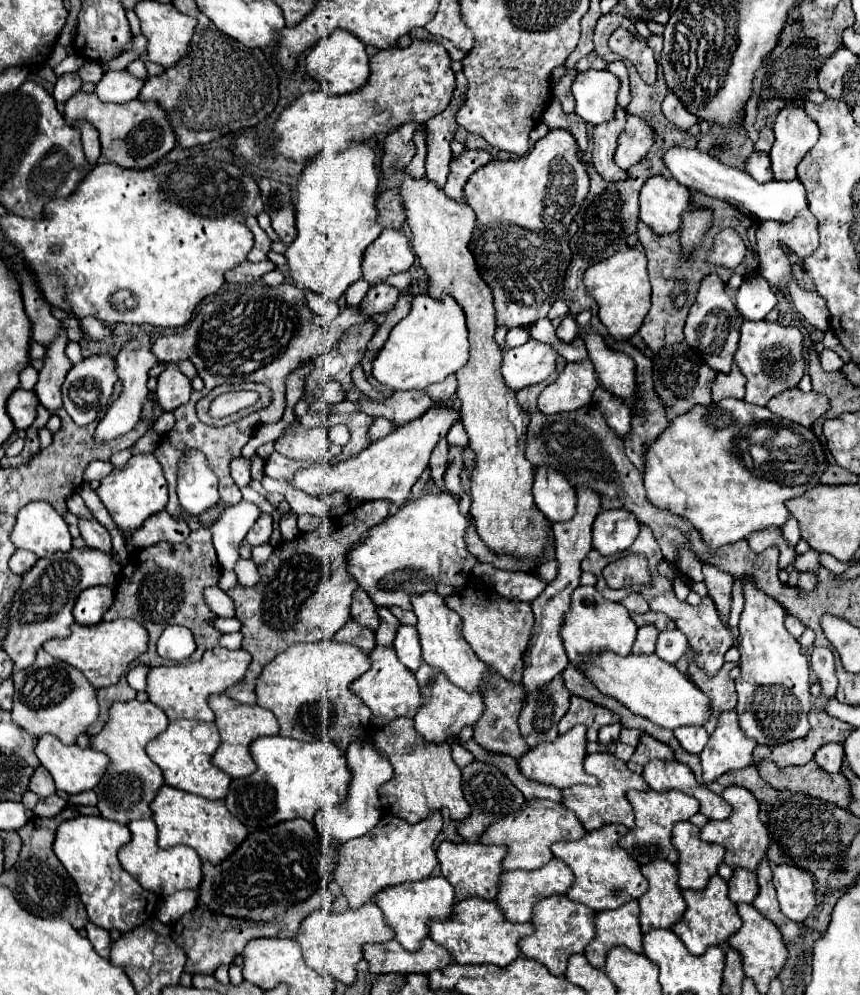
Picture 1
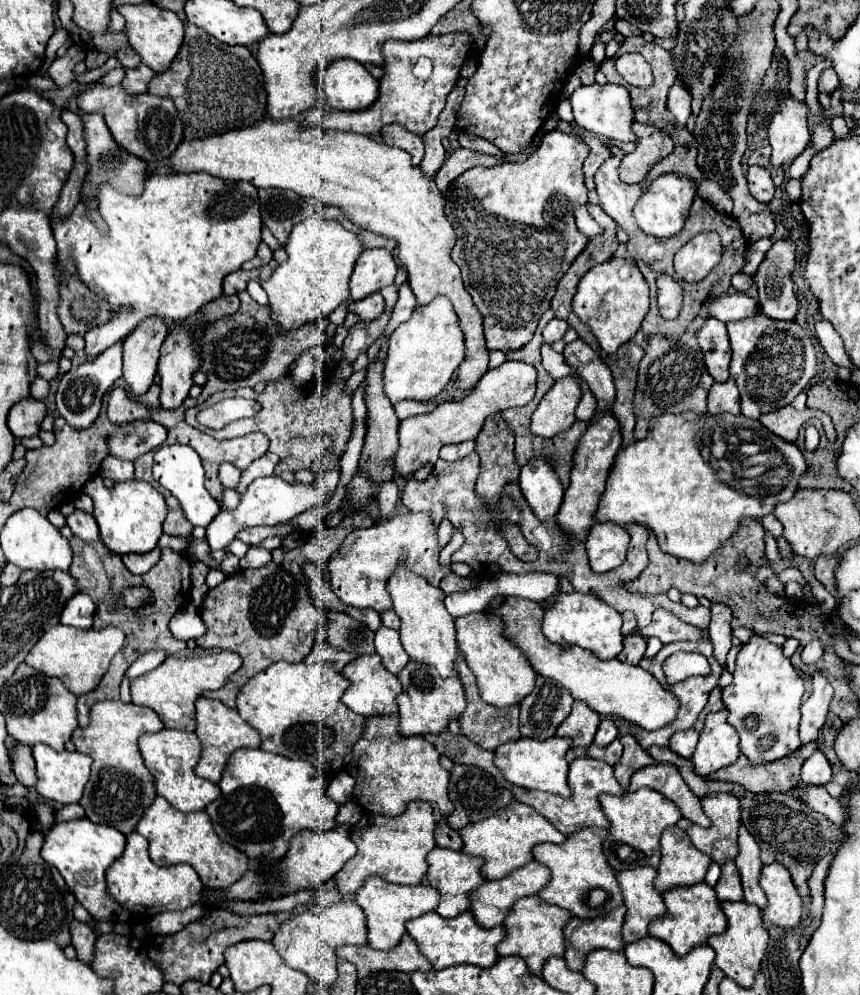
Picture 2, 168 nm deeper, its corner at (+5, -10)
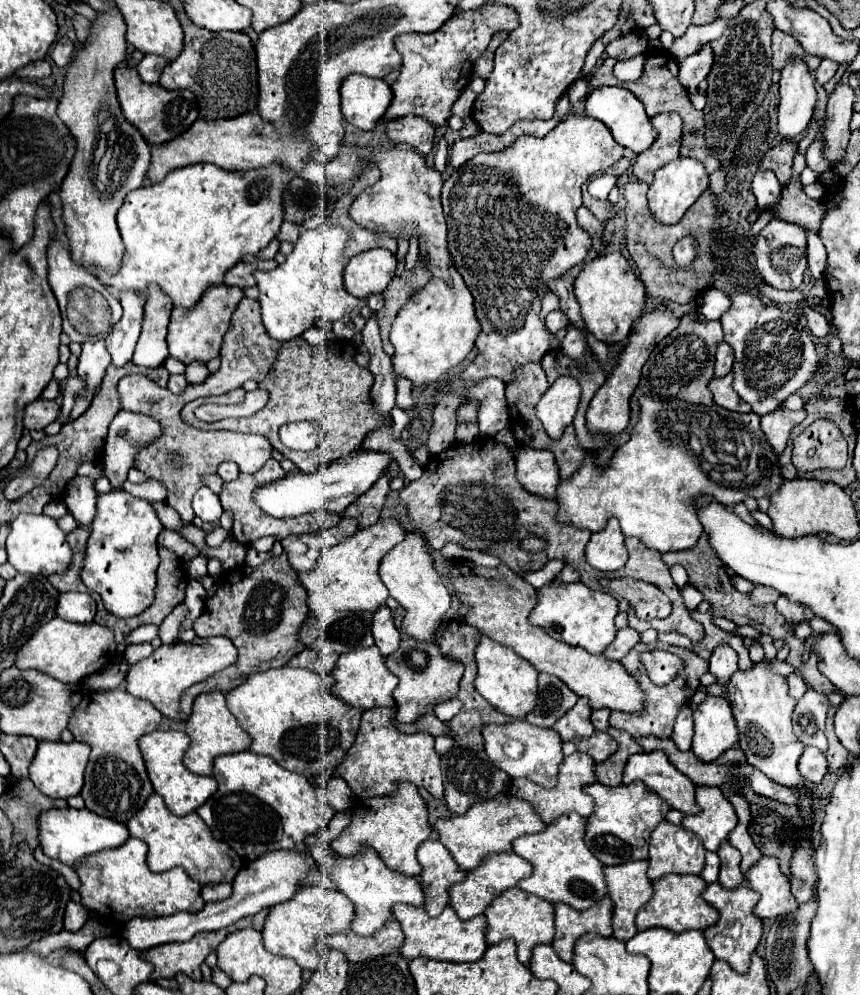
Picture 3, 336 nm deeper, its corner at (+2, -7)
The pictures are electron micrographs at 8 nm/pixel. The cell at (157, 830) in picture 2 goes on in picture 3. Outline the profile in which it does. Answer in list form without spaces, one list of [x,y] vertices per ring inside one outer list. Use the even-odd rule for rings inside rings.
[[[152,794],[144,808],[128,822],[130,836],[136,836],[148,844],[148,866],[154,872],[164,872],[174,866],[182,866],[188,876],[200,886],[214,884],[214,882],[232,882],[240,868],[244,866],[244,860],[224,842],[214,840],[210,828],[206,828],[204,820],[192,812],[186,816],[174,816],[160,794]]]

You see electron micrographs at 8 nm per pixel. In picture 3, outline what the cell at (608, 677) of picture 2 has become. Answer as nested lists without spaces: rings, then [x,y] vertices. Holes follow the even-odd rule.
[[[454,560],[448,580],[452,584],[452,590],[458,594],[460,602],[472,606],[472,612],[466,614],[464,622],[476,626],[480,634],[486,634],[492,640],[512,648],[538,672],[558,676],[572,692],[588,698],[594,710],[608,708],[630,714],[644,710],[644,690],[640,688],[638,680],[628,670],[624,670],[620,662],[610,660],[604,654],[594,656],[588,654],[584,648],[554,640],[542,628],[536,628],[528,622],[530,612],[536,608],[538,600],[536,588],[524,582],[506,564],[500,564],[498,568],[476,568],[468,560]]]

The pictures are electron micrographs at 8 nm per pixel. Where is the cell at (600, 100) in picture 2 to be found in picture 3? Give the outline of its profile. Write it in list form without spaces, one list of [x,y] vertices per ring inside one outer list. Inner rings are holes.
[[[596,88],[592,90],[586,98],[584,98],[584,114],[586,116],[592,116],[600,122],[604,122],[612,136],[616,138],[616,142],[624,148],[630,148],[634,154],[640,154],[644,152],[646,148],[652,146],[654,138],[656,138],[656,130],[652,128],[646,112],[644,112],[644,104],[626,88]]]

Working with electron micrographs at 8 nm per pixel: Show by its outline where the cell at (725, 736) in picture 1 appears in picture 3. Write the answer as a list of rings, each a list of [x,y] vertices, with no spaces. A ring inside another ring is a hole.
[[[708,696],[694,712],[692,752],[702,762],[714,762],[722,752],[738,744],[738,728],[726,698]]]

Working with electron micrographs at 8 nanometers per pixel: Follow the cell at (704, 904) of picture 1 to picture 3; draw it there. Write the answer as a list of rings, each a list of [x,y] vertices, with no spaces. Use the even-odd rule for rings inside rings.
[[[668,874],[660,880],[652,882],[654,898],[638,912],[636,928],[666,928],[670,932],[686,932],[686,930],[706,930],[718,922],[718,910],[702,898],[706,882],[702,876],[688,876],[688,874]]]

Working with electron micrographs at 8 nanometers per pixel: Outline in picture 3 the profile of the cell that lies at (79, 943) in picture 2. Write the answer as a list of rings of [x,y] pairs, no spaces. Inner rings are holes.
[[[68,902],[68,914],[64,916],[64,928],[70,932],[78,932],[84,926],[86,916],[88,916],[88,912],[82,904]]]

